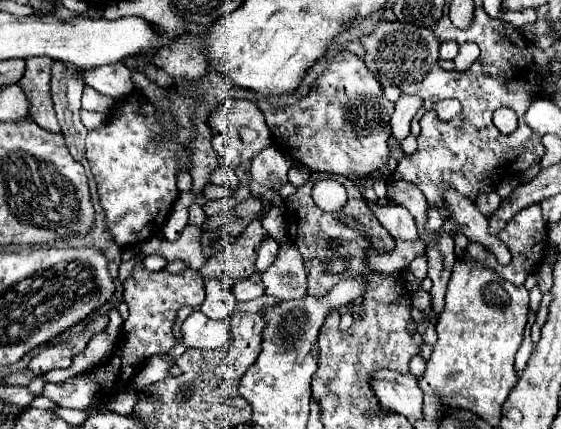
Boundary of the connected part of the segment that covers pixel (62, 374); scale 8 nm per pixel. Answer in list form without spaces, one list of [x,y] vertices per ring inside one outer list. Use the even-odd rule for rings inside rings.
[[[115,303],[109,310],[109,325],[107,329],[92,337],[84,351],[73,358],[72,366],[67,369],[54,369],[28,384],[28,390],[34,396],[42,394],[44,382],[64,382],[68,378],[82,373],[87,369],[105,362],[115,352],[118,339],[121,337],[123,320],[117,310],[120,303]]]

